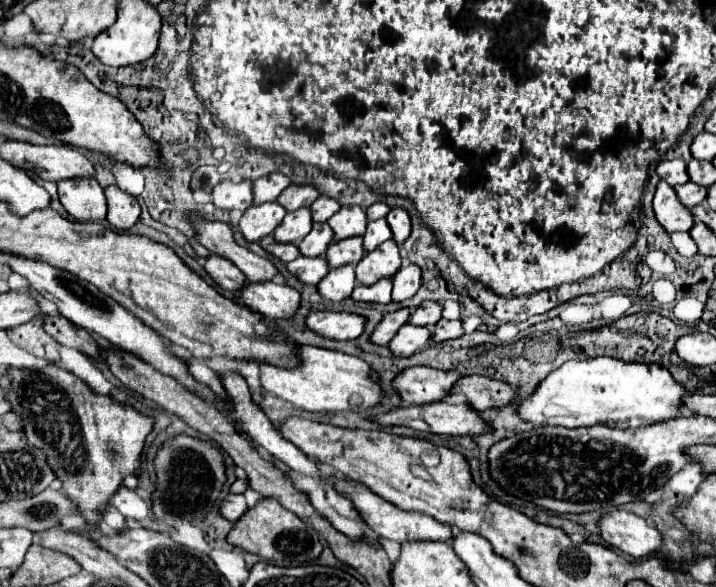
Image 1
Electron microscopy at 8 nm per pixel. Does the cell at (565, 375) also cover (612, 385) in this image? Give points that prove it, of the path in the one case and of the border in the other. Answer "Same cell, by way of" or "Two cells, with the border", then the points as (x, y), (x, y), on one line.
Same cell, by way of (589, 379)

